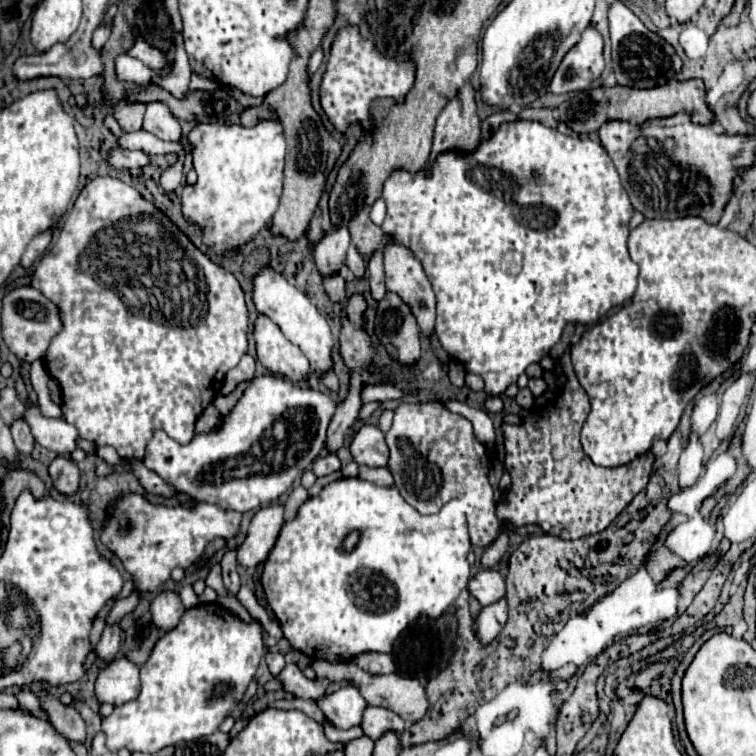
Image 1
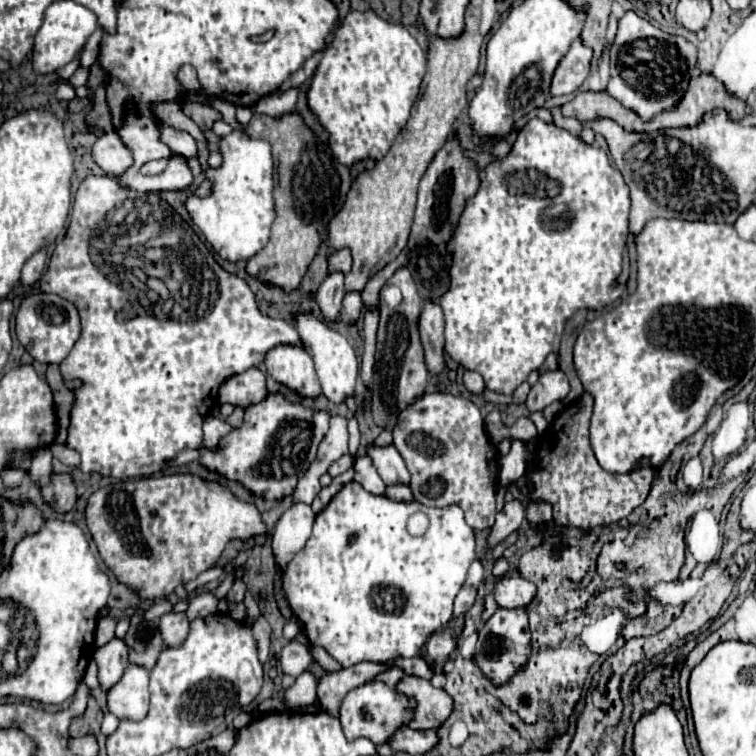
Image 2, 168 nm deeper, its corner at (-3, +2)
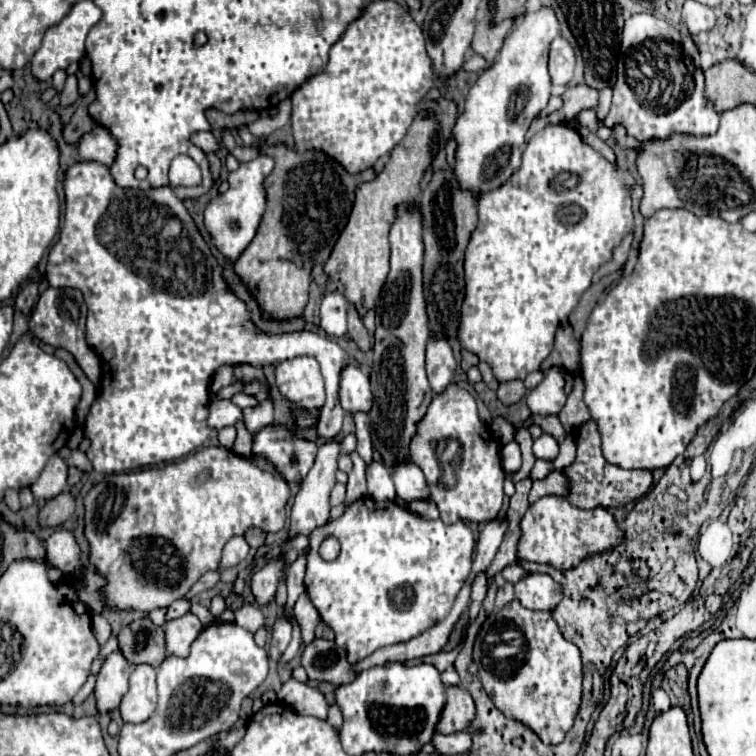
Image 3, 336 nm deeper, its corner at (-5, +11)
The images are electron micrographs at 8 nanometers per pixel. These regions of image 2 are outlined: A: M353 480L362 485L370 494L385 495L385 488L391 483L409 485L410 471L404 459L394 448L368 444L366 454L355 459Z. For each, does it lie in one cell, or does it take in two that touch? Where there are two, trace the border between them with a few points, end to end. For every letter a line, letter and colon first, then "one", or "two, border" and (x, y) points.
A: two, border (364, 455), (370, 459), (371, 464), (386, 485)

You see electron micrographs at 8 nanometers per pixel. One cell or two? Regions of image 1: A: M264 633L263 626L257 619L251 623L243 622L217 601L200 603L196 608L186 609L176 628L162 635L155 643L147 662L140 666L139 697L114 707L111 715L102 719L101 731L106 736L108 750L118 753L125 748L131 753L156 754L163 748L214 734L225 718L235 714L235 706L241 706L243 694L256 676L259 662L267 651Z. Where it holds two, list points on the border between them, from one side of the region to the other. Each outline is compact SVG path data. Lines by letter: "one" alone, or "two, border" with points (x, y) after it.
A: one

